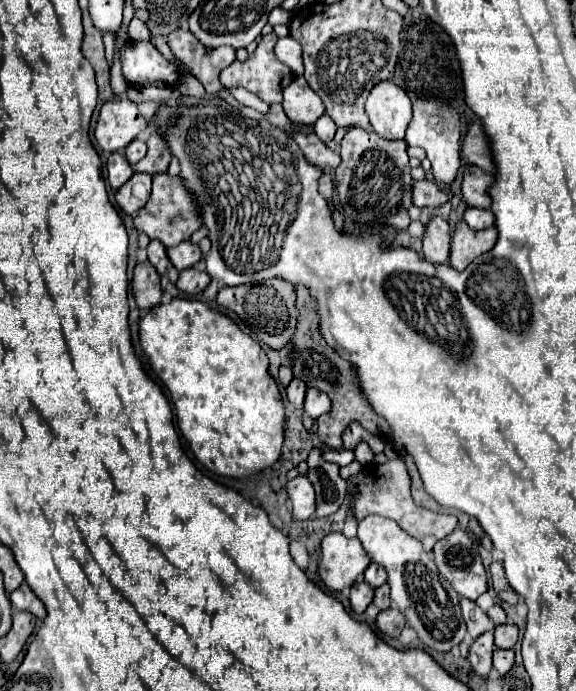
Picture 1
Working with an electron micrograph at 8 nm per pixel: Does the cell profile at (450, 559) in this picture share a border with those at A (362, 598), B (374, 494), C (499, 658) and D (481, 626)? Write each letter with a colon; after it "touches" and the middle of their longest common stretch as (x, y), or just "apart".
A: apart
B: touches (443, 537)
C: apart
D: touches (467, 598)

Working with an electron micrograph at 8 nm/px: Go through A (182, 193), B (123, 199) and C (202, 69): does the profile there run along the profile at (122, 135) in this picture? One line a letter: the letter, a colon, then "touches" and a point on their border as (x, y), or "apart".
A: apart
B: apart
C: apart

